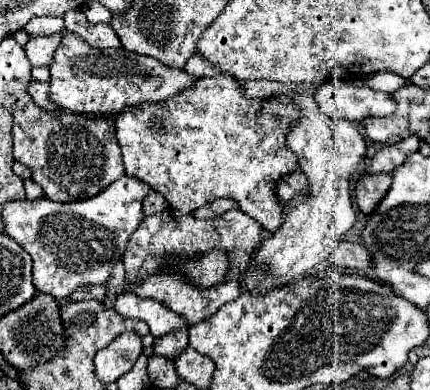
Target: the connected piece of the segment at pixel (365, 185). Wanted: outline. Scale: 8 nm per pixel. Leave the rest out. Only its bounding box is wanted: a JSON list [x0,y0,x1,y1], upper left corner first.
[356,172,392,214]

